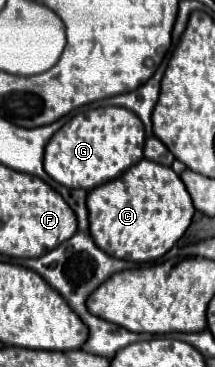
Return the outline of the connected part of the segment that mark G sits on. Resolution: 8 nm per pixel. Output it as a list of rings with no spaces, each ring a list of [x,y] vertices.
[[[96,107],[76,113],[46,145],[44,169],[60,185],[70,189],[94,189],[120,177],[128,167],[136,165],[144,155],[144,125],[124,107]]]

